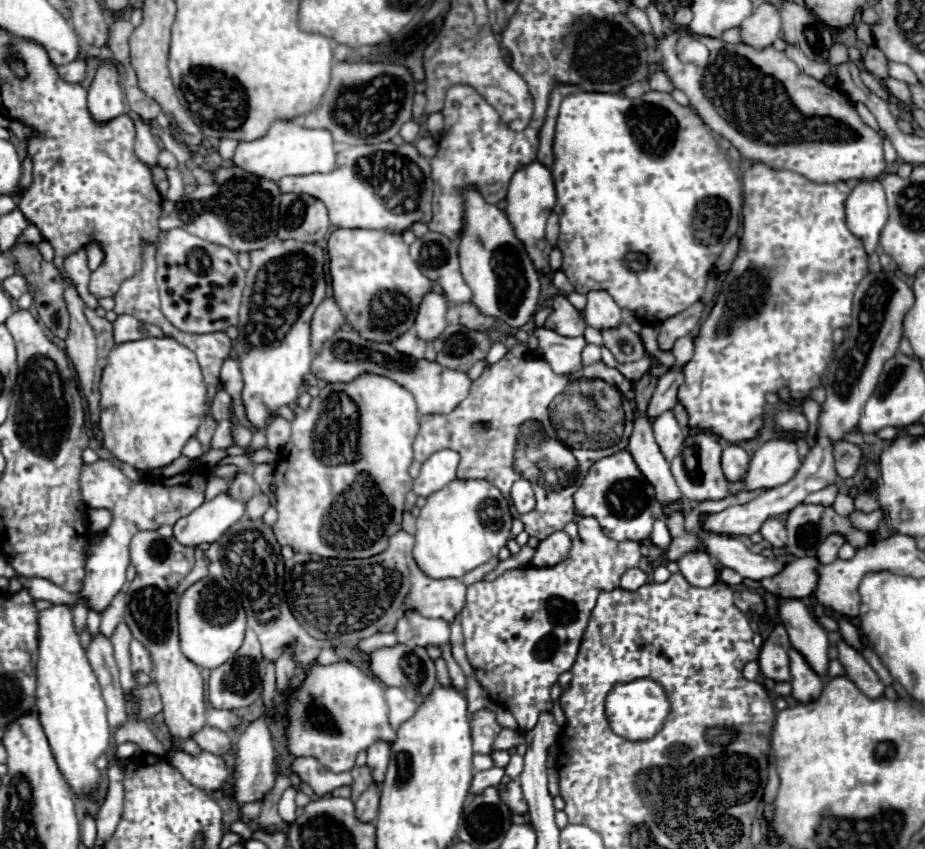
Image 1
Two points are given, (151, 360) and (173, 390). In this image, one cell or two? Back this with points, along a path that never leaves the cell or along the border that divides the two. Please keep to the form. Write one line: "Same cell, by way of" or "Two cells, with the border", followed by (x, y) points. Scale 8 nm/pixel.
Same cell, by way of (169, 374)

